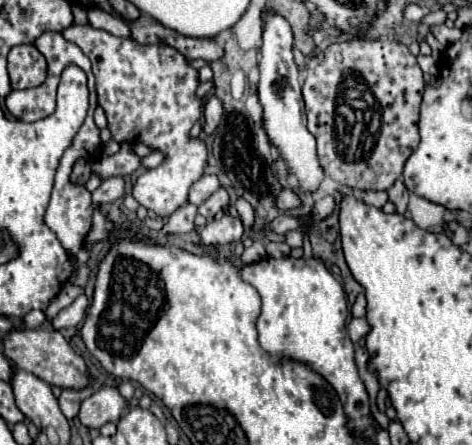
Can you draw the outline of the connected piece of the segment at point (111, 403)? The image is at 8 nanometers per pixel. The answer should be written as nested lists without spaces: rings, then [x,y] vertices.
[[[99,387],[81,403],[79,421],[87,427],[99,429],[109,421],[117,423],[125,407],[129,407],[129,401],[121,397],[117,387]]]

